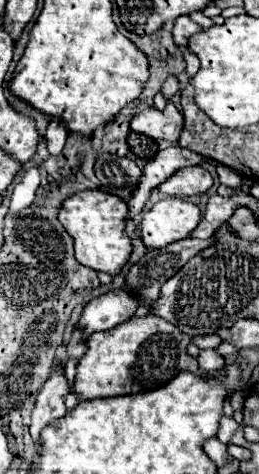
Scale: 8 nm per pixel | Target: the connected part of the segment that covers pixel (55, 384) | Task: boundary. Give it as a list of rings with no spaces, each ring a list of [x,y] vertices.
[[[58,366],[52,370],[50,378],[46,380],[46,384],[40,388],[38,396],[36,396],[36,404],[32,410],[32,426],[30,426],[30,434],[34,444],[40,448],[40,432],[42,428],[54,420],[66,414],[64,408],[64,394],[68,394],[68,384],[64,378],[64,370],[58,370]]]

